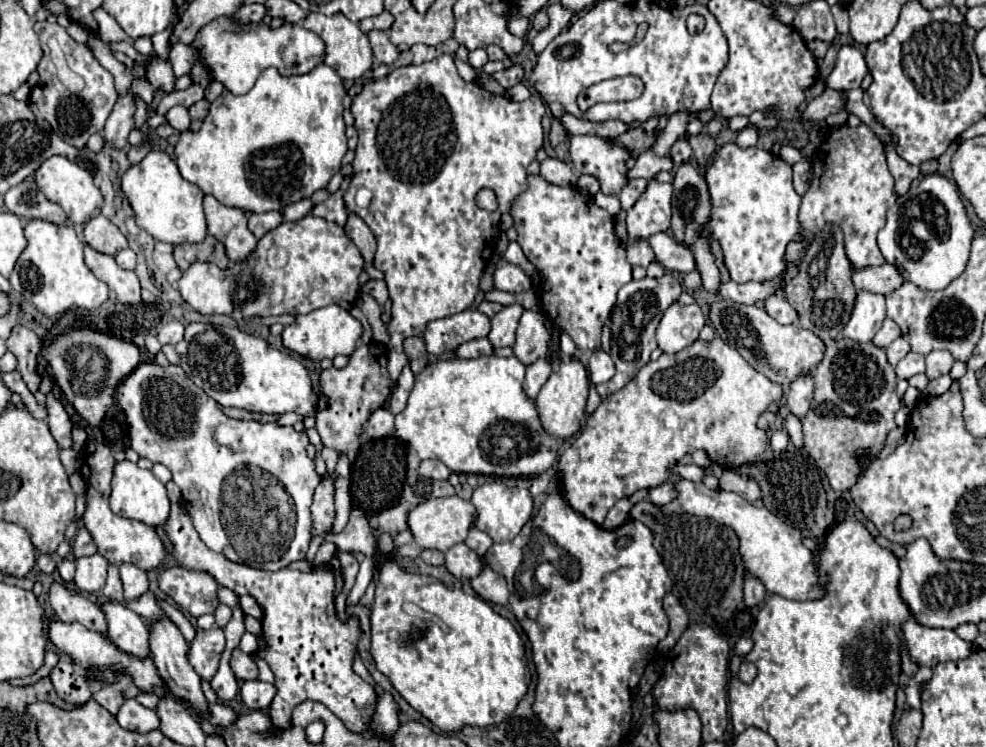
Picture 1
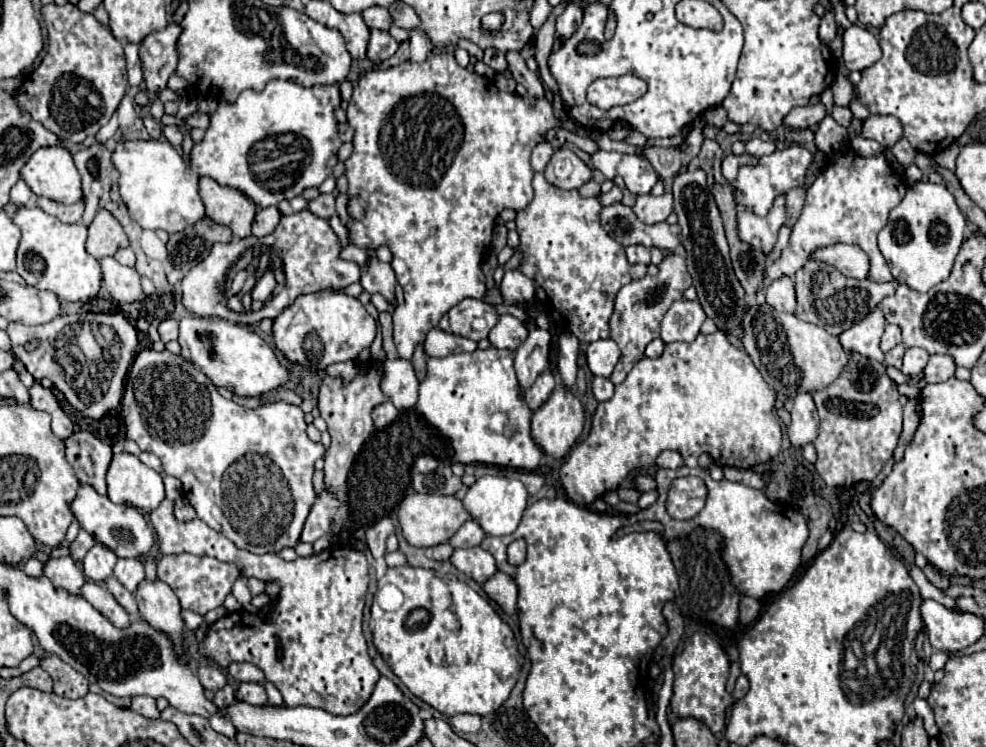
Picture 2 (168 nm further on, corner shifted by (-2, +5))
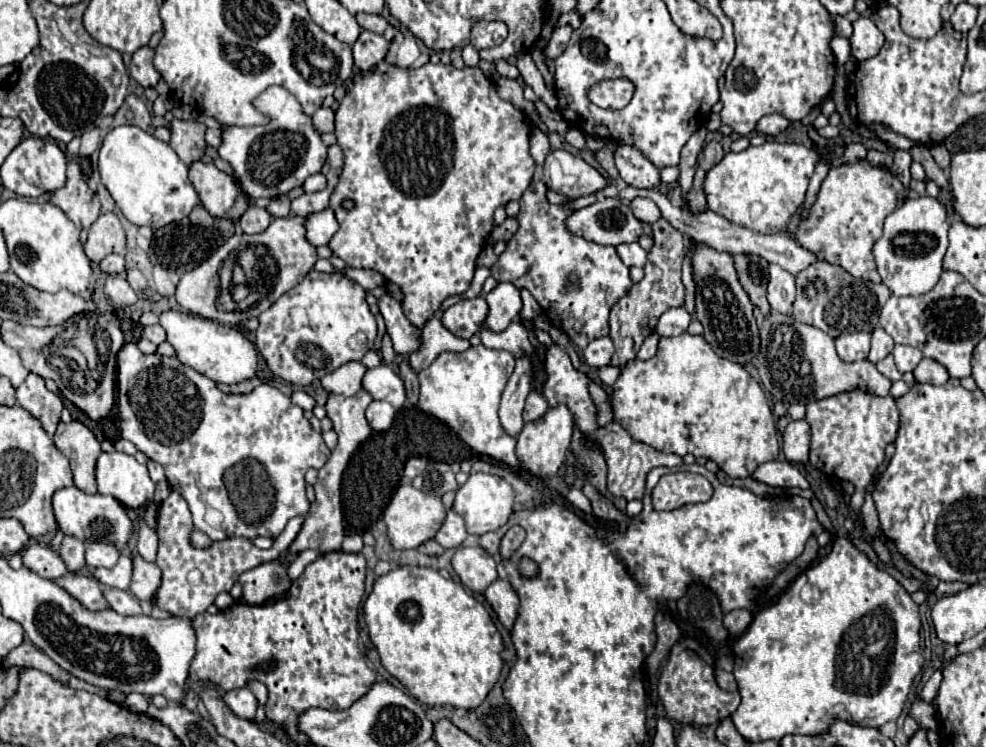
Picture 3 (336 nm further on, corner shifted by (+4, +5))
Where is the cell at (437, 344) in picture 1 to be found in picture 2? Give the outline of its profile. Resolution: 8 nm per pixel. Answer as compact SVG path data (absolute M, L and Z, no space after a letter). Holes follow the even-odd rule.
M465 298L463 302L459 302L457 306L453 306L439 322L437 328L445 330L445 332L451 332L451 334L457 334L457 336L465 336L465 338L471 338L475 342L487 338L489 330L497 324L499 316L495 312L495 308L491 304L487 304L485 300L475 300L475 298ZM475 318L485 318L487 326L485 330L473 330L473 320Z

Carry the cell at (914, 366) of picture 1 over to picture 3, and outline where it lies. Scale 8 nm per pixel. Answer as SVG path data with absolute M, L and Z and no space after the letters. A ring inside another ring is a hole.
M895 346L895 350L893 350L893 356L895 356L895 364L897 364L897 368L901 370L901 372L913 372L915 370L915 366L921 362L921 358L923 358L923 354L921 354L921 350L917 350L917 348L913 348L913 346Z

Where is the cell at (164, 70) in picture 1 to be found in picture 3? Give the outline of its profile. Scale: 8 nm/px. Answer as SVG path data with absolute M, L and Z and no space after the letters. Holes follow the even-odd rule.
M143 46L139 48L135 54L133 54L133 60L129 64L129 70L131 70L131 76L143 86L143 88L153 88L157 86L159 82L159 72L153 68L153 48L149 46Z

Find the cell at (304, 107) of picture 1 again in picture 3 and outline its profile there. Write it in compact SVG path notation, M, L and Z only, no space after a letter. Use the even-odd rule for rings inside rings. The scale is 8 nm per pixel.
M269 86L253 106L269 118L263 126L223 126L219 156L227 160L249 198L275 198L295 186L303 186L307 176L321 172L327 146L313 128L313 118L303 112L297 98L283 86Z

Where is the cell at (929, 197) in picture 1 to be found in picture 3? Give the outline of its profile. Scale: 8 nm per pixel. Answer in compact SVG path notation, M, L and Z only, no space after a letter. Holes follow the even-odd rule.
M907 198L885 218L883 236L873 244L873 256L883 284L895 296L927 294L943 272L943 256L947 250L949 218L947 208L937 198Z

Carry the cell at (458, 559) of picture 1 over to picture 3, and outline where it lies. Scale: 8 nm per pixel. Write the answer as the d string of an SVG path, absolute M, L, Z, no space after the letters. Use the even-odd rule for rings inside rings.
M479 546L457 548L451 564L461 582L473 592L485 592L485 588L497 580L495 560Z

